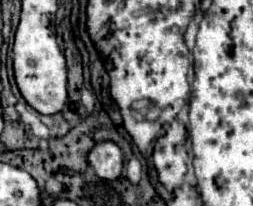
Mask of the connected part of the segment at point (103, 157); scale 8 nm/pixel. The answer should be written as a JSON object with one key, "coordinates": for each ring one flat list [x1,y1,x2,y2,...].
{"coordinates":[[100,142,88,154,88,162,102,180,116,180,124,168,122,150,114,142]]}

